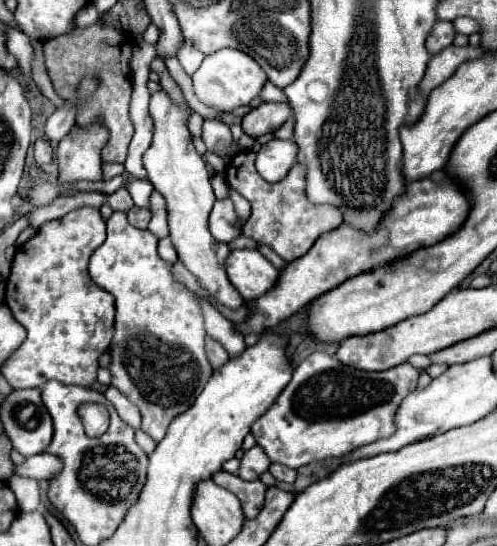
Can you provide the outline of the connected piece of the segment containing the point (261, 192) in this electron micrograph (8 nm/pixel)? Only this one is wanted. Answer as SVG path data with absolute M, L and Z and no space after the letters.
M241 151L231 157L227 165L227 183L251 203L251 217L243 225L243 235L261 245L269 245L287 263L305 255L319 235L337 229L343 223L341 211L331 205L313 205L305 197L305 167L299 163L291 167L287 177L279 183L267 183L255 169L255 153Z

